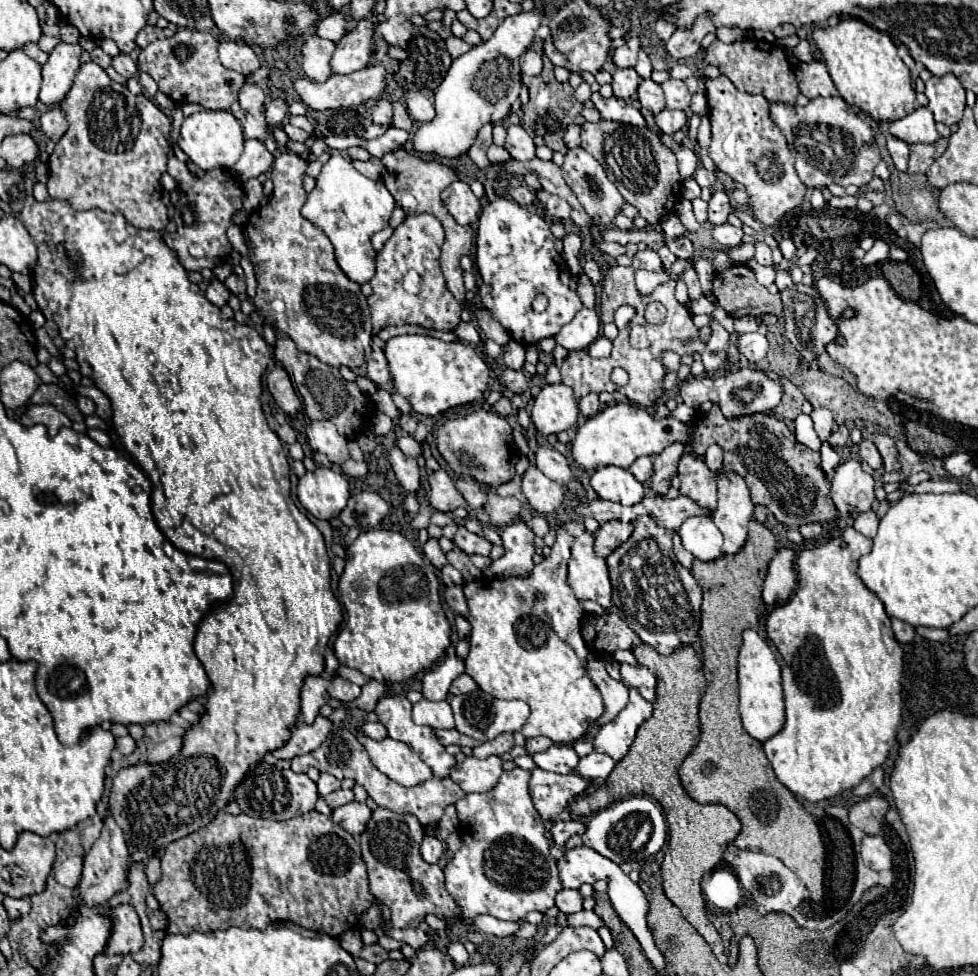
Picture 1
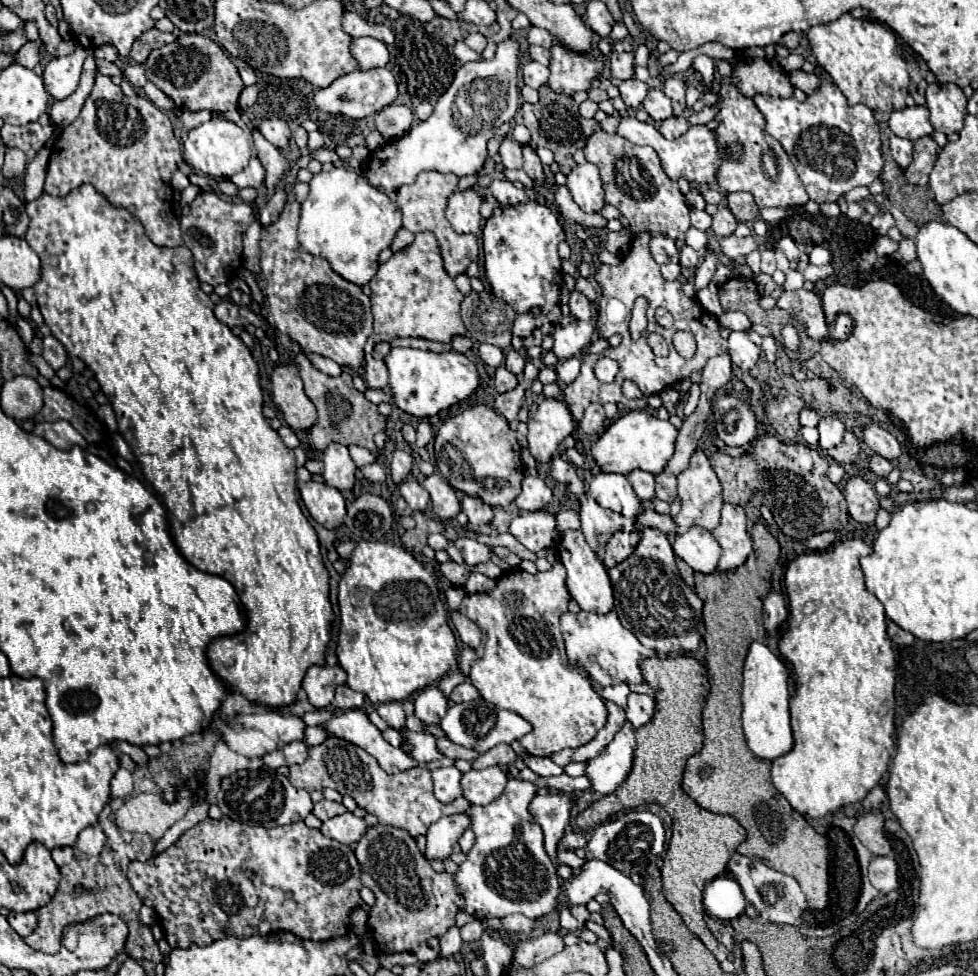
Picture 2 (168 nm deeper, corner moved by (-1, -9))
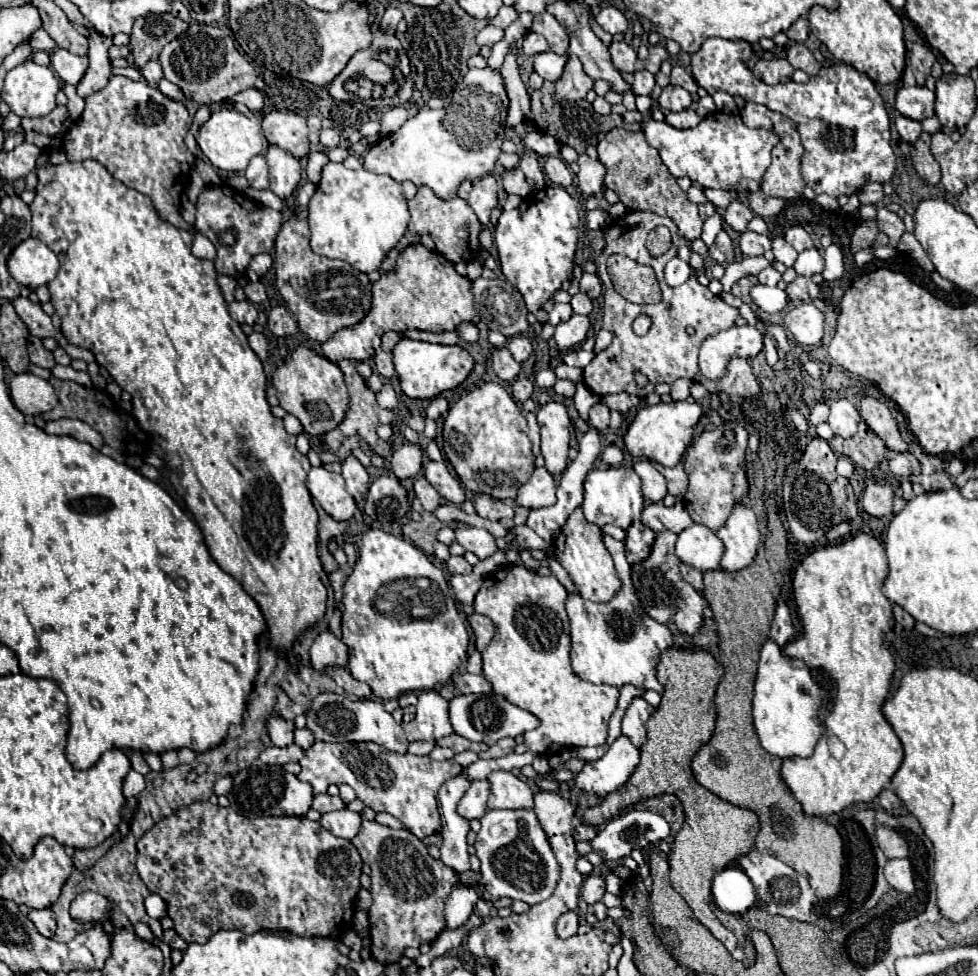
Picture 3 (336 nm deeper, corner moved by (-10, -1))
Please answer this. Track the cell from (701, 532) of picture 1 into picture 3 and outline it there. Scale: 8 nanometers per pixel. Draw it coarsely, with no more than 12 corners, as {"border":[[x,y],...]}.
{"border":[[699,523],[677,537],[677,557],[717,569],[723,541]]}

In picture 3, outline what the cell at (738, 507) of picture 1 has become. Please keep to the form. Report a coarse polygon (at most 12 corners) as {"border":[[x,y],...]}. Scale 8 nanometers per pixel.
{"border":[[743,503],[717,531],[721,569],[751,565],[761,541],[753,509]]}

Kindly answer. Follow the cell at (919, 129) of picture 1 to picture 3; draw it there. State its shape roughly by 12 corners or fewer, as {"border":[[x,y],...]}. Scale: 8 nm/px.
{"border":[[901,87],[895,109],[913,121],[935,115],[935,93]]}

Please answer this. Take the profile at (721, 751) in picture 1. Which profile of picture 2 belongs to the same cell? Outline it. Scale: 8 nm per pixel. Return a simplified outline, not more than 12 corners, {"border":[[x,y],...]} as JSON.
{"border":[[780,545],[696,573],[710,695],[682,787],[738,819],[758,857],[828,903],[828,841],[770,781],[740,723]]}

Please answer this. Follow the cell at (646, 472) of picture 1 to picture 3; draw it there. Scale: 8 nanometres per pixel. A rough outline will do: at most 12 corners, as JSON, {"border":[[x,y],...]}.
{"border":[[637,461],[633,469],[643,481],[651,503],[667,495],[665,477],[651,461]]}

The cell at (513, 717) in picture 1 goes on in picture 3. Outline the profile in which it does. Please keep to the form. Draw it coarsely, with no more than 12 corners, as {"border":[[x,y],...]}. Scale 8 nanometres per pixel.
{"border":[[495,693],[453,697],[455,733],[495,745],[539,727]]}

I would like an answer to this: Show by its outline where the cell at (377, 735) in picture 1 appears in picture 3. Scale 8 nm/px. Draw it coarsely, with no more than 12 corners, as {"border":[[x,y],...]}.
{"border":[[423,691],[415,721],[402,724],[409,742],[453,733],[449,701]]}

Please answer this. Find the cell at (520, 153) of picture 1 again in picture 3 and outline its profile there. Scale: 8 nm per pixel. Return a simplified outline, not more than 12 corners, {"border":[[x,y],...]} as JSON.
{"border":[[543,159],[543,171],[555,185],[569,187],[573,173],[563,159]]}

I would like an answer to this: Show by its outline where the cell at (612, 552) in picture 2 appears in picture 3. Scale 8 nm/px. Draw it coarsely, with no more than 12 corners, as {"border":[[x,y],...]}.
{"border":[[639,521],[631,523],[625,537],[625,557],[629,563],[649,555],[653,529]]}

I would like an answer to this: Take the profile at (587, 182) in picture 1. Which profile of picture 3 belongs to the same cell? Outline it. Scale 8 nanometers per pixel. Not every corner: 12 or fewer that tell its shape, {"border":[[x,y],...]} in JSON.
{"border":[[579,155],[577,187],[585,197],[603,197],[605,165]]}

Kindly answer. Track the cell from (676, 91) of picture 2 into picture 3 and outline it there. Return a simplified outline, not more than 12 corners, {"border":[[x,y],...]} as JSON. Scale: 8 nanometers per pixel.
{"border":[[679,65],[671,71],[671,85],[697,93],[695,79]]}

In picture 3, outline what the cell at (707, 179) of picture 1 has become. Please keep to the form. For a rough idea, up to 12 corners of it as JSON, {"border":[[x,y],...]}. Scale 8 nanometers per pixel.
{"border":[[703,189],[715,207],[727,207],[735,199],[731,191]]}

